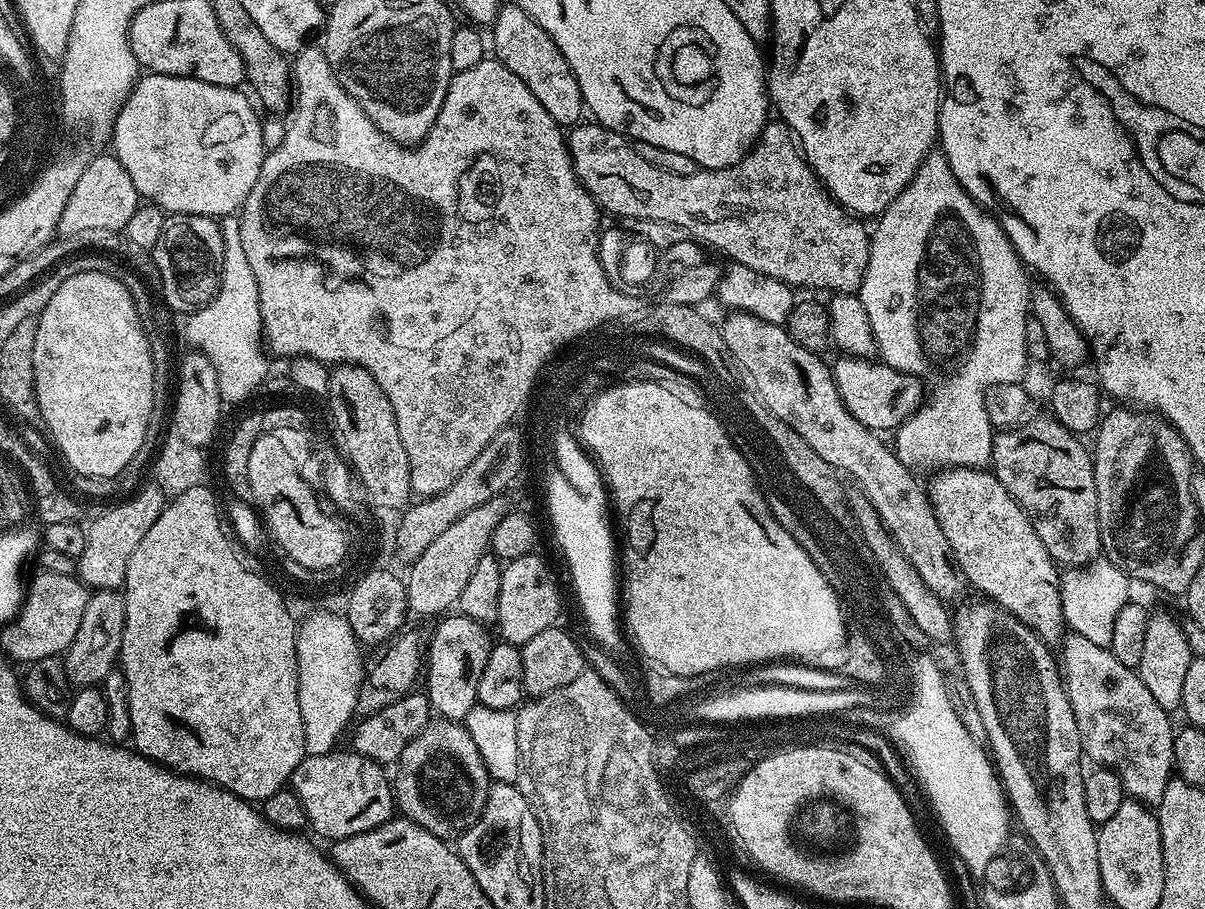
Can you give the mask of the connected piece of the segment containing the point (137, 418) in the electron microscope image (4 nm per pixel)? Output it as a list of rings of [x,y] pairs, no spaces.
[[[111,271],[79,272],[66,278],[62,286],[58,286],[46,310],[42,310],[42,314],[38,317],[38,334],[34,338],[34,386],[42,424],[48,427],[48,432],[52,435],[53,442],[60,447],[65,462],[80,475],[80,478],[110,478],[127,467],[135,456],[140,455],[140,447],[146,438],[147,423],[150,422],[154,406],[154,362],[151,360],[151,346],[148,344],[143,324],[139,320],[138,310],[130,298],[130,290],[126,290],[119,275]]]

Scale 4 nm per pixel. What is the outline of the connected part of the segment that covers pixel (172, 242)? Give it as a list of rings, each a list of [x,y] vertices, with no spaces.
[[[198,214],[169,215],[162,226],[162,238],[158,238],[150,255],[154,272],[160,275],[160,284],[164,287],[165,302],[176,312],[196,312],[206,307],[220,289],[224,257],[220,220]]]

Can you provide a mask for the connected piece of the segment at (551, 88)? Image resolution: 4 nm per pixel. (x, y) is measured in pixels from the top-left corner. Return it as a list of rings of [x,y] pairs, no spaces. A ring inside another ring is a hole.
[[[508,2],[501,7],[496,16],[496,20],[490,25],[490,44],[496,47],[495,59],[514,70],[526,86],[530,86],[530,94],[542,102],[542,107],[546,109],[546,114],[554,118],[554,122],[561,126],[575,126],[581,123],[585,115],[584,99],[582,90],[578,90],[578,82],[566,62],[562,58],[562,50],[554,46],[554,38],[530,18],[526,10],[522,10],[516,3]]]

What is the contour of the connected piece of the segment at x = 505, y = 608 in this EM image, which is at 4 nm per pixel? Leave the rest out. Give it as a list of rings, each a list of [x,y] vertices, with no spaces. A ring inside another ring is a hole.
[[[529,554],[509,560],[503,565],[504,573],[502,574],[502,590],[498,590],[498,614],[495,623],[500,624],[500,632],[505,641],[517,646],[523,646],[534,638],[534,634],[542,634],[542,630],[553,627],[560,616],[560,592],[556,589],[556,584],[552,581],[552,572],[544,565],[544,560],[537,554]]]

